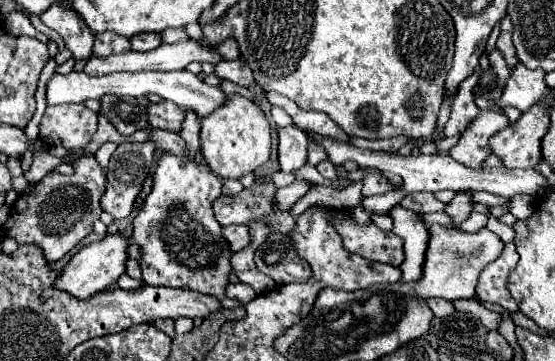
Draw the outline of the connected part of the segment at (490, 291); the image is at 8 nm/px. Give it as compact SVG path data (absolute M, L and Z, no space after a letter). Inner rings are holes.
M513 241L505 243L505 249L499 255L499 259L489 263L479 275L477 297L481 301L499 303L501 307L507 307L509 311L517 311L517 305L511 293L507 293L507 277L511 275L511 269L515 269L517 261L519 261L519 255L517 255L515 243Z

